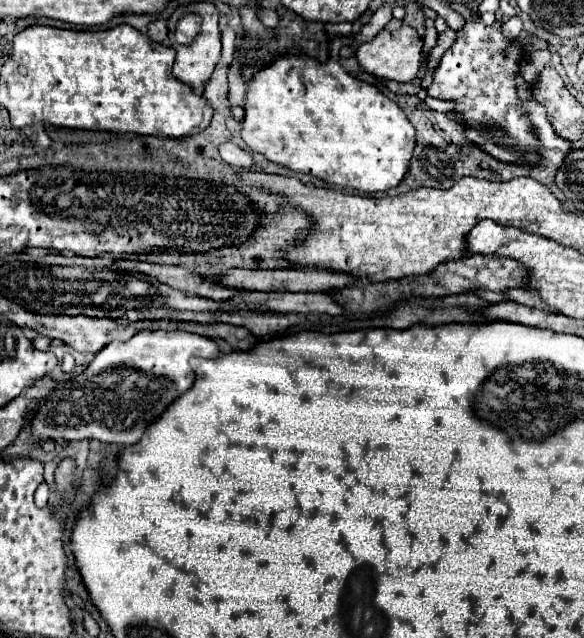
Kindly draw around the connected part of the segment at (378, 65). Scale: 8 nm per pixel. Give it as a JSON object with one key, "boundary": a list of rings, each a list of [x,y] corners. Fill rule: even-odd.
{"boundary":[[[402,25],[398,31],[380,31],[372,41],[362,43],[356,49],[358,63],[372,75],[380,79],[392,79],[398,83],[408,83],[416,77],[420,61],[422,61],[422,39],[412,27]]]}

